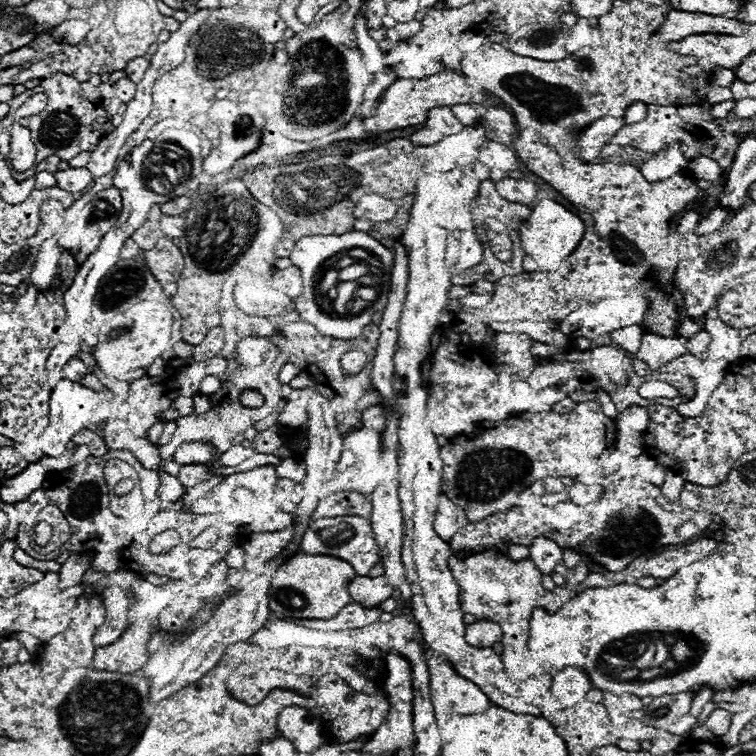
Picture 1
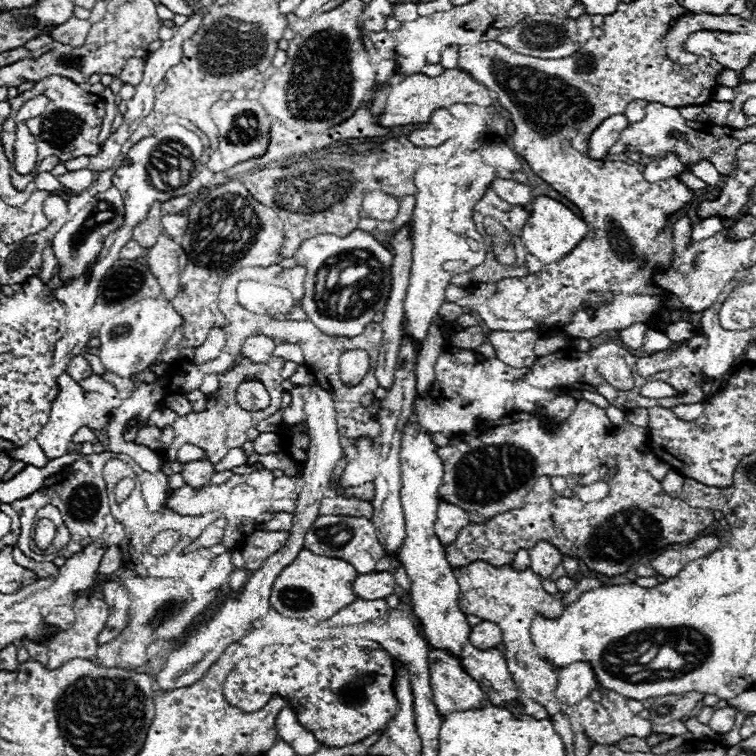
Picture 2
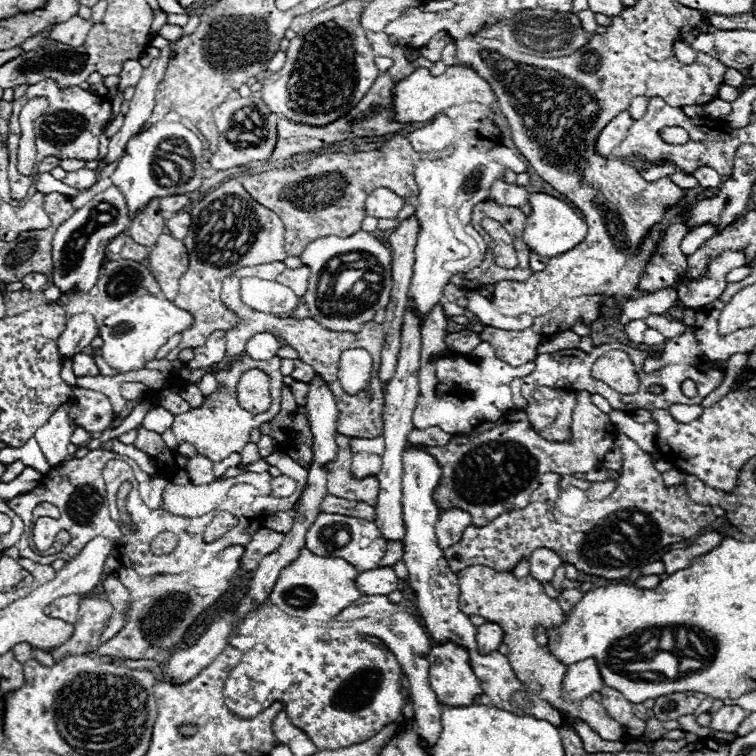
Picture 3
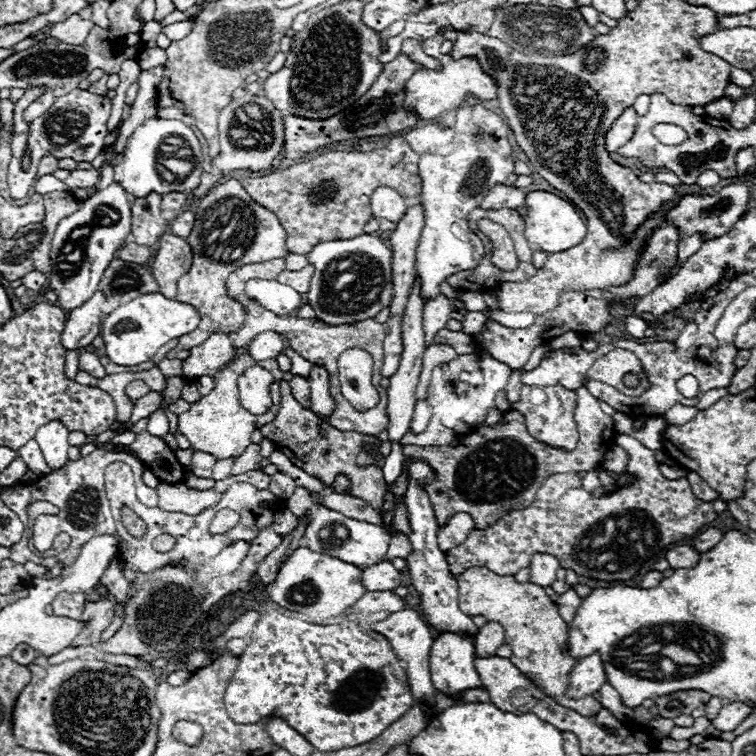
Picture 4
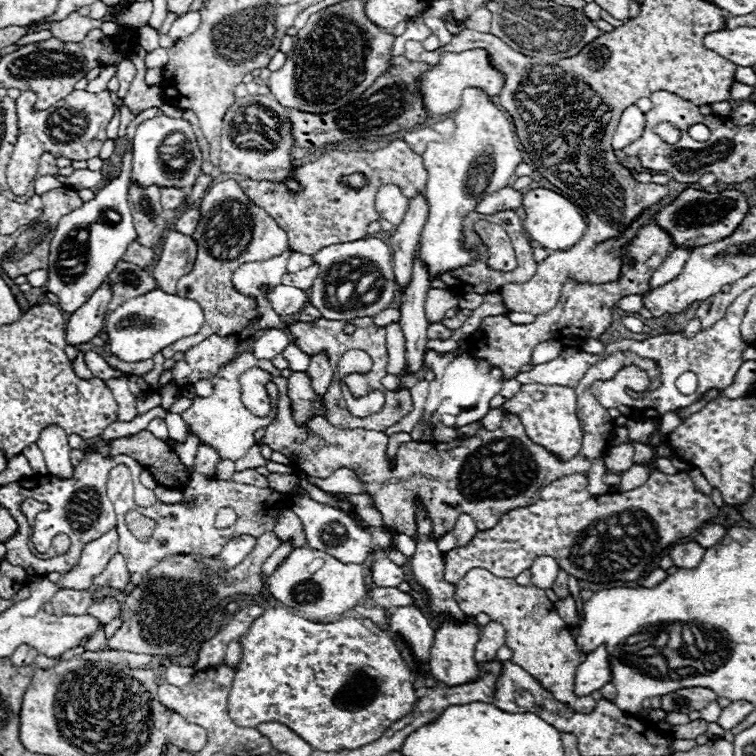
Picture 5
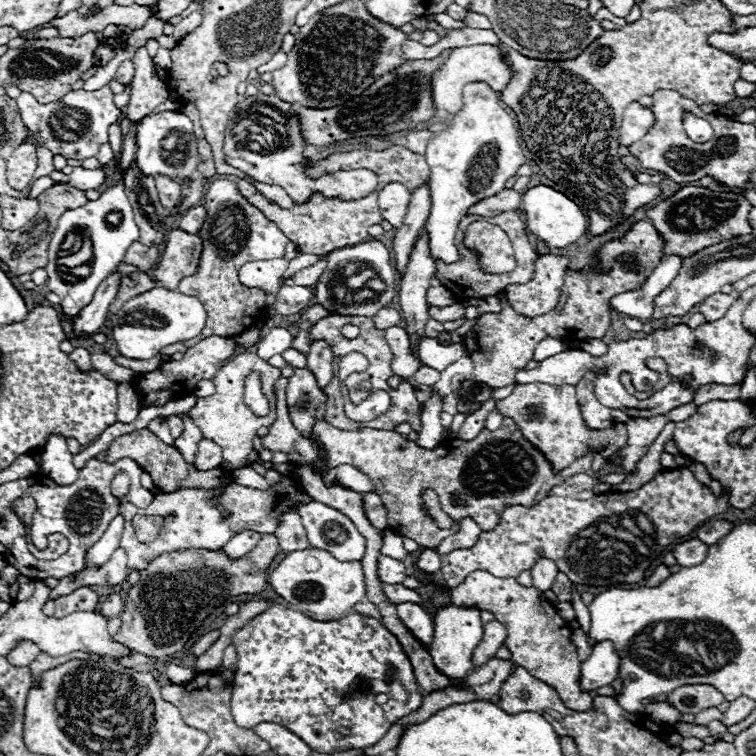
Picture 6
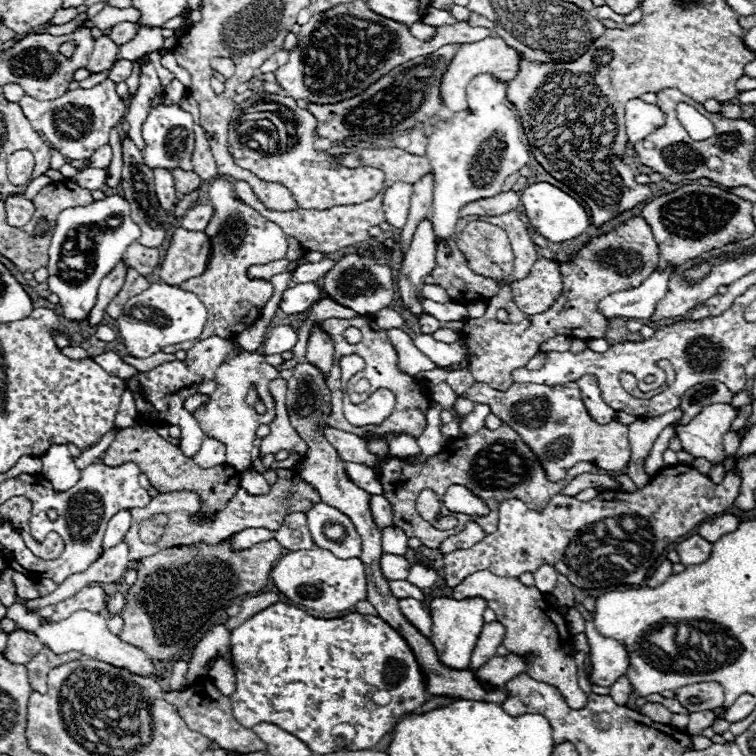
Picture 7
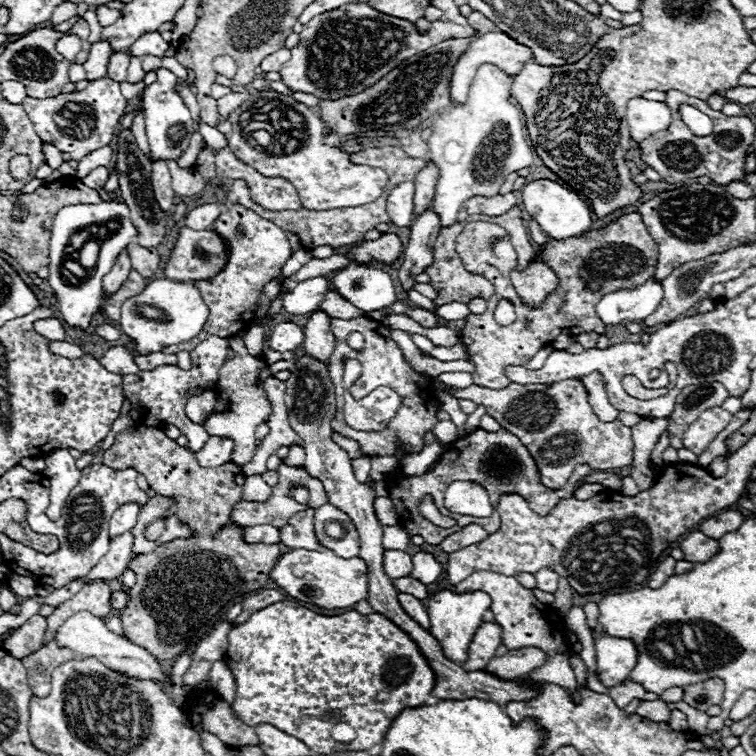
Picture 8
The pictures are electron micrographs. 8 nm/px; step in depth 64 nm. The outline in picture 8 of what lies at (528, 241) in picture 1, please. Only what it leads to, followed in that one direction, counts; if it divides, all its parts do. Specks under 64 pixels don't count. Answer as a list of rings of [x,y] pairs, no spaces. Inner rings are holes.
[[[536,180],[526,184],[522,188],[522,204],[524,204],[524,210],[540,224],[542,232],[554,240],[566,240],[566,238],[578,236],[586,232],[588,226],[592,224],[592,214],[586,202],[582,202],[574,192],[568,192],[566,188],[550,180]]]

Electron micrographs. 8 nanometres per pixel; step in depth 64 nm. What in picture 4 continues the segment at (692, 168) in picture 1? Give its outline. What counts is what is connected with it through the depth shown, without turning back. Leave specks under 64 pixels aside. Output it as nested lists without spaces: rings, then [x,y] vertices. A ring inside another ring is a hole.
[[[708,170],[708,172],[702,172],[702,174],[698,176],[696,184],[698,184],[698,186],[702,186],[702,188],[713,188],[708,186],[718,186],[718,184],[720,184],[720,176],[718,176],[716,172]]]

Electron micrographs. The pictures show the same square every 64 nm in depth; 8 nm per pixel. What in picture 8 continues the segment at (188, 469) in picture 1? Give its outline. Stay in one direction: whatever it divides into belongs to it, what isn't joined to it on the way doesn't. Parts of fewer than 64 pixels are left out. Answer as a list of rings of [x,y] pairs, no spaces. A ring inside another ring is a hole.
[[[210,436],[208,442],[204,444],[204,448],[200,452],[196,452],[196,460],[200,466],[204,468],[214,468],[214,466],[222,466],[226,462],[230,462],[230,454],[232,454],[232,440],[226,438],[218,438],[218,436]]]

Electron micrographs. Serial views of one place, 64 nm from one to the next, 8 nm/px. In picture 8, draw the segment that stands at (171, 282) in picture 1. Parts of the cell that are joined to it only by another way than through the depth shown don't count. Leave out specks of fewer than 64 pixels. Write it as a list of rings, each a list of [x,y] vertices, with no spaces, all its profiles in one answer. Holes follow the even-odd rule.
[[[180,228],[178,240],[164,268],[164,276],[180,282],[204,280],[220,272],[224,264],[226,248],[216,232],[196,232],[190,228]]]

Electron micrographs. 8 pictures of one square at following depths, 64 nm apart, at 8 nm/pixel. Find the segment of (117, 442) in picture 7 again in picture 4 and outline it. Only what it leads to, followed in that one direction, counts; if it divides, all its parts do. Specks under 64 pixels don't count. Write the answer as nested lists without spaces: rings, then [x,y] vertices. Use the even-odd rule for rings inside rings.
[[[142,430],[136,434],[136,440],[128,448],[132,448],[140,456],[140,460],[148,464],[148,468],[156,474],[160,482],[178,484],[180,480],[184,480],[184,466],[180,466],[174,456],[174,450],[170,450],[162,438]]]

